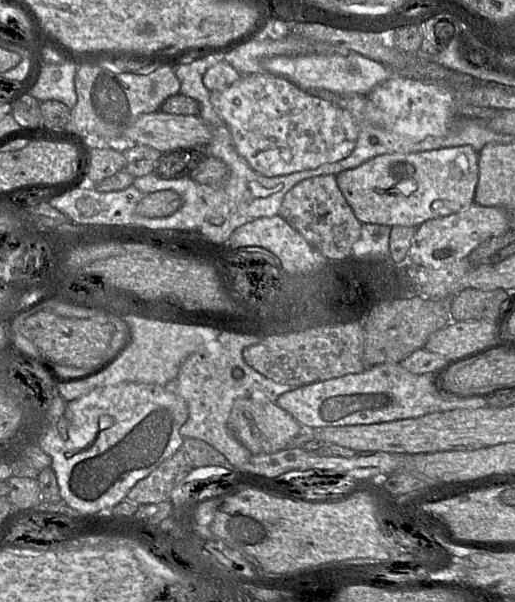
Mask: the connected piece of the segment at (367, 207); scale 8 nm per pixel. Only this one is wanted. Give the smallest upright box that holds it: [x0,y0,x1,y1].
[336,145,478,227]

